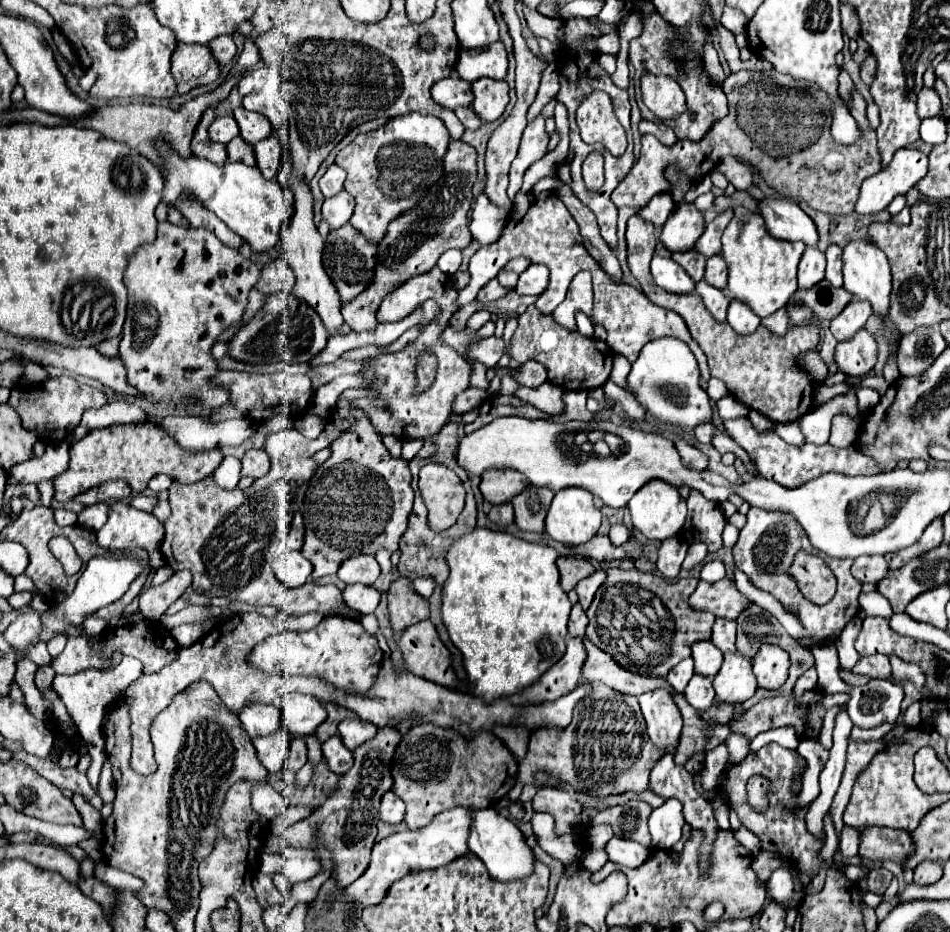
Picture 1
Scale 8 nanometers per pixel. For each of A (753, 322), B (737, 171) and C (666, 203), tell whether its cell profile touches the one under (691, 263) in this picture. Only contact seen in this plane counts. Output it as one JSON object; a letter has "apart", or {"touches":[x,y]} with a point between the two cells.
{"A":"apart","B":"apart","C":"apart"}

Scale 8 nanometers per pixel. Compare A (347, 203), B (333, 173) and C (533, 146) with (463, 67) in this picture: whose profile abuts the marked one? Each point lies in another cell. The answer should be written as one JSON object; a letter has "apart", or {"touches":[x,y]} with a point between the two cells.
{"A":"apart","B":"apart","C":"apart"}

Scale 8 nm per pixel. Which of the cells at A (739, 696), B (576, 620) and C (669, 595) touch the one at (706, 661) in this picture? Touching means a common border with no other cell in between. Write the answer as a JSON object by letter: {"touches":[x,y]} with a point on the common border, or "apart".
{"A":{"touches":[720,666]},"B":"apart","C":{"touches":[697,642]}}

